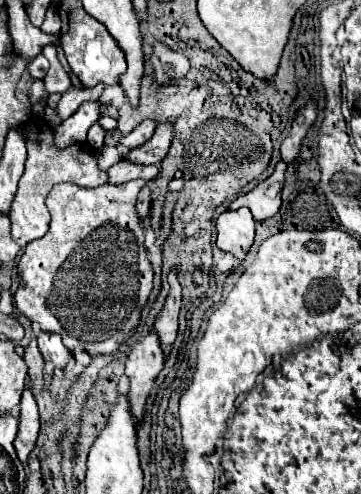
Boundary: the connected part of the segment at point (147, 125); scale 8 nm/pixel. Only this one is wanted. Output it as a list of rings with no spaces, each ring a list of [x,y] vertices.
[[[144,119],[132,133],[120,137],[118,143],[120,143],[124,149],[136,149],[136,147],[144,145],[144,143],[152,137],[154,129],[156,129],[156,121],[152,121],[152,119]]]

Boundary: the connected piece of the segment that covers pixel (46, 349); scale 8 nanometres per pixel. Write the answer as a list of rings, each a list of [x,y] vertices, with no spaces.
[[[40,331],[38,333],[38,347],[40,347],[40,353],[44,357],[44,361],[52,363],[56,369],[64,369],[70,361],[70,351],[64,347],[62,339],[54,333],[44,333]]]

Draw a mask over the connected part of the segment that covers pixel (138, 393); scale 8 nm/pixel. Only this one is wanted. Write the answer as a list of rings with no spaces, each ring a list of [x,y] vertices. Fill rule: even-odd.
[[[150,333],[130,351],[126,359],[126,377],[130,381],[126,397],[130,403],[130,413],[136,419],[136,425],[142,425],[144,421],[144,405],[162,369],[164,369],[164,355],[156,333]]]

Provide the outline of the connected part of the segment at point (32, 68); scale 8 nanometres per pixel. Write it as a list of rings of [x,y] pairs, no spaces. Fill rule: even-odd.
[[[40,53],[40,55],[36,55],[30,63],[28,63],[28,73],[34,77],[34,79],[44,79],[44,75],[46,75],[46,71],[48,71],[48,59]]]

